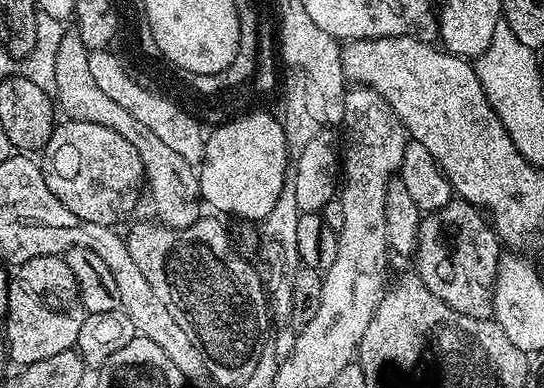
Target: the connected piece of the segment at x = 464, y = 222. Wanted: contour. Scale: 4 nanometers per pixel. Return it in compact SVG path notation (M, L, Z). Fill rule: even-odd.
M461 198L451 199L448 206L441 208L439 212L431 212L421 217L418 226L418 243L412 257L413 267L418 276L452 310L460 314L468 314L468 318L480 318L489 320L494 314L494 283L498 273L498 261L500 259L500 241L493 227L488 223L487 217L483 215L474 205Z

